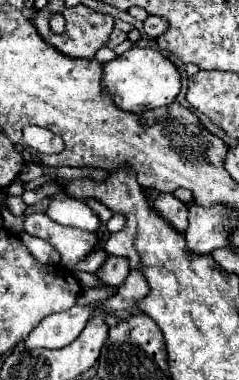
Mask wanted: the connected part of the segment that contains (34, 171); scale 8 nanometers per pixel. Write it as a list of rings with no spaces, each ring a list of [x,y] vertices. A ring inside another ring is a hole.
[[[27,164],[27,166],[23,168],[23,174],[19,176],[19,180],[29,182],[29,180],[35,180],[35,178],[39,178],[39,176],[43,176],[43,166],[37,166],[37,164]]]

